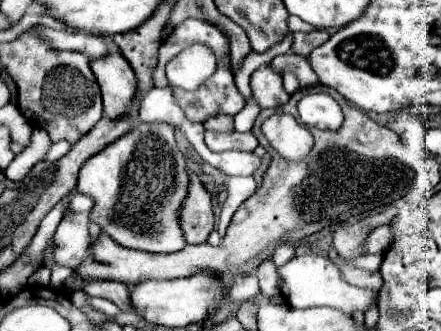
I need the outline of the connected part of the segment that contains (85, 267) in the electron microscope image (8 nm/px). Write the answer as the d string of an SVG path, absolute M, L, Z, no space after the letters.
M316 86L312 90L332 94L332 98L342 106L344 112L342 128L336 132L310 128L312 136L318 138L312 156L304 162L286 162L276 150L272 150L272 146L268 146L268 140L264 138L260 126L274 112L286 112L296 116L298 114L296 106L302 94L300 92L292 94L288 104L276 110L262 110L256 118L252 134L258 138L260 146L264 146L272 154L272 162L264 174L262 186L246 202L242 202L242 206L232 216L232 222L220 246L188 244L180 252L148 254L140 250L120 248L116 242L112 242L112 238L100 234L92 242L90 256L76 268L76 274L84 282L94 278L94 280L118 280L124 284L140 284L146 280L174 280L208 270L210 274L216 274L224 282L224 286L230 288L232 278L252 274L256 272L260 262L272 258L276 244L288 240L302 240L304 236L310 236L320 228L330 226L336 220L340 222L352 216L360 216L364 212L380 210L386 204L392 204L394 200L402 198L414 182L408 180L408 166L400 160L396 152L398 140L390 142L388 138L388 132L392 130L372 120L366 112L352 108L340 94L336 94L336 90L326 86Z

